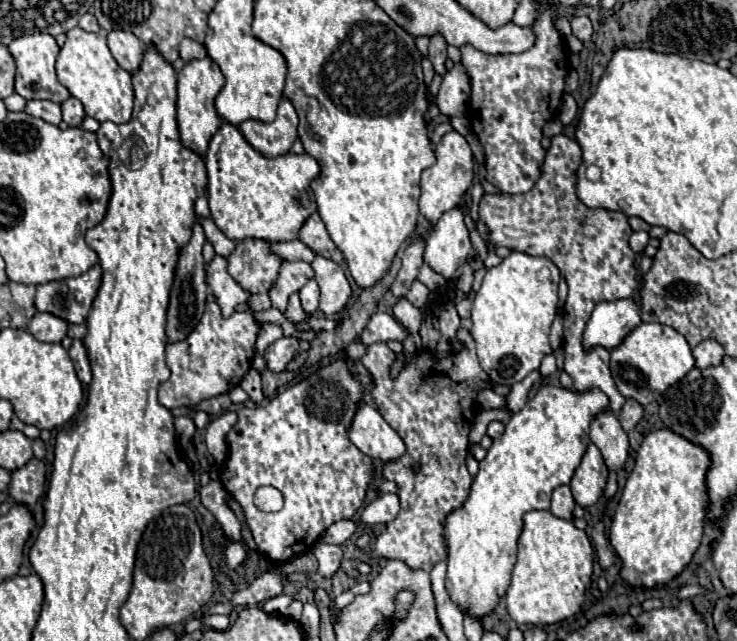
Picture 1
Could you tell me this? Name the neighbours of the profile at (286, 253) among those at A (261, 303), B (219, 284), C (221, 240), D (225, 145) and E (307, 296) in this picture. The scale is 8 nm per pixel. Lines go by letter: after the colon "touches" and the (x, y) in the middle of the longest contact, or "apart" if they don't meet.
A: apart
B: apart
C: apart
D: touches (283, 241)
E: apart

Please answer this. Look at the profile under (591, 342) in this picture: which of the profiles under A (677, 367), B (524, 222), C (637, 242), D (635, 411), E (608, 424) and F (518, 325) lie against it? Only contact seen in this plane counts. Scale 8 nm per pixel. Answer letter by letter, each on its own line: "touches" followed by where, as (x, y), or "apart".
A: touches (625, 337)
B: touches (588, 320)
C: apart
D: apart
E: apart
F: apart

